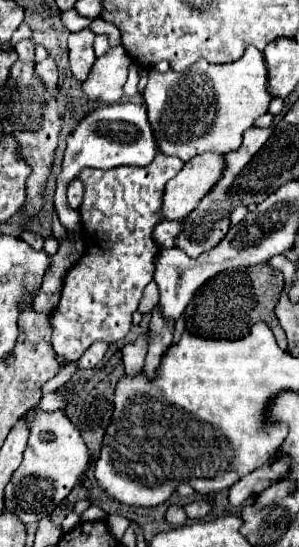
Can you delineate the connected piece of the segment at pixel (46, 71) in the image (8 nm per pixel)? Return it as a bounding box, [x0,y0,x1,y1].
[37,56,57,88]

